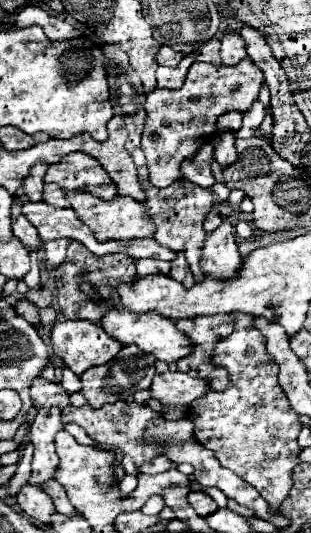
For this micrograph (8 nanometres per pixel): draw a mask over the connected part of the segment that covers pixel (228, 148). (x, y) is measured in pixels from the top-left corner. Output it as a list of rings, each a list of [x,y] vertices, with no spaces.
[[[226,131],[220,135],[220,143],[214,147],[214,159],[216,163],[226,169],[236,161],[236,147],[234,147],[236,135],[232,131]]]

